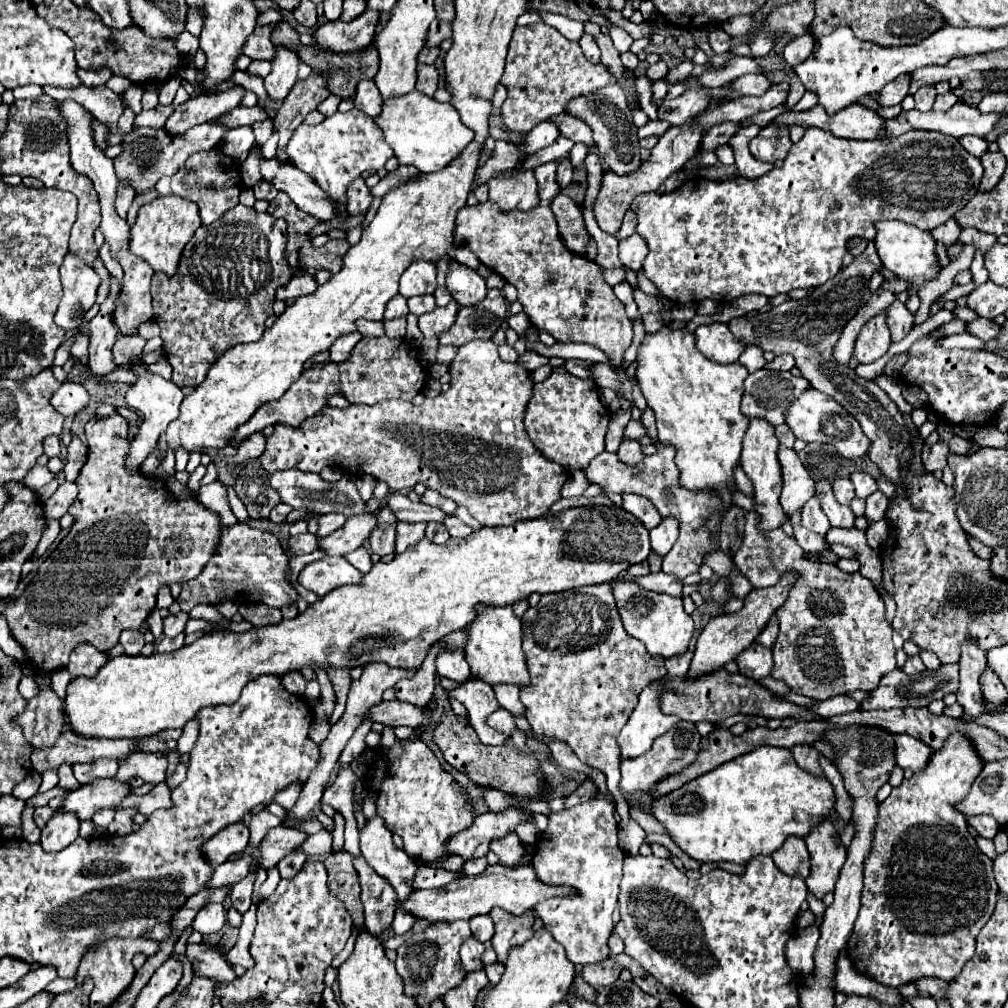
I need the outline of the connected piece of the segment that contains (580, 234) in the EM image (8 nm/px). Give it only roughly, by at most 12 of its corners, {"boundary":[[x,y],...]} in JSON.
{"boundary":[[560,193],[550,203],[560,235],[582,255],[588,231],[580,207]]}

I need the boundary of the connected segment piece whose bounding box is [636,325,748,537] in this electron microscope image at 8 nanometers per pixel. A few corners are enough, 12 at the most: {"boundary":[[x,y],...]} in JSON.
{"boundary":[[646,335],[636,379],[676,449],[680,485],[722,499],[748,417],[746,367],[718,365],[694,335]]}

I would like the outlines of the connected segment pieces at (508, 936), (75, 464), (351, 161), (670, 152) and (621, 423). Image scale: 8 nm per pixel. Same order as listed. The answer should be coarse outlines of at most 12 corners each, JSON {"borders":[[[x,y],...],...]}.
{"borders":[[[492,909],[496,927],[492,947],[498,961],[510,947],[524,945],[534,935],[534,913],[524,915]],[[76,435],[68,446],[66,481],[78,478],[88,449]],[[362,111],[300,125],[284,153],[336,201],[394,151]],[[670,127],[630,175],[606,171],[596,221],[616,235],[636,195],[650,193],[698,151],[704,131]],[[631,411],[613,414],[606,433],[606,451],[616,453]]]}

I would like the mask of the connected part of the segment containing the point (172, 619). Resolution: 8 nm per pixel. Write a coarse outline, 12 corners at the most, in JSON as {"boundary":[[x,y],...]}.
{"boundary":[[186,613],[164,619],[164,635],[176,637],[188,623]]}

